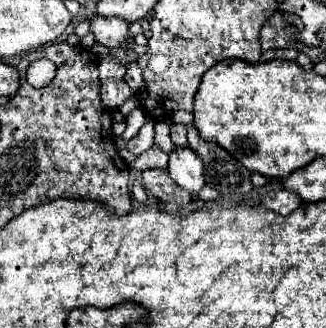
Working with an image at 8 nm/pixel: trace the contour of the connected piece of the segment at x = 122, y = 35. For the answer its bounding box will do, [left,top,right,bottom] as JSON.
[89,16,129,48]

